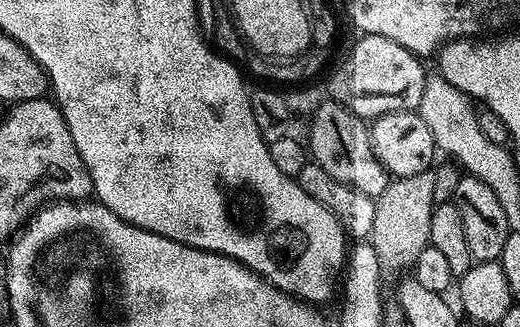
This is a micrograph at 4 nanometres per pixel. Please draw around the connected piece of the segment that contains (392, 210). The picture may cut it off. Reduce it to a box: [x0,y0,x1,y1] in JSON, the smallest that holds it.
[368,171,437,277]

